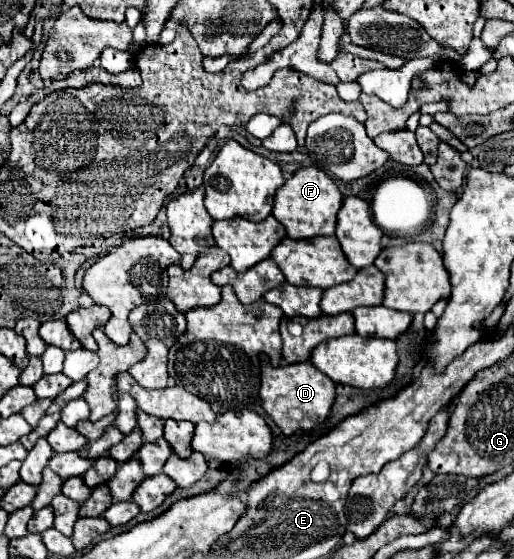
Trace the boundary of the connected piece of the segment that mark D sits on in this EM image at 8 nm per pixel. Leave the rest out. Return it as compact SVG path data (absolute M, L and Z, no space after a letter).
M310 361L278 367L264 363L260 381L262 409L270 415L270 419L280 427L284 435L292 435L300 429L312 429L316 423L328 417L330 407L334 403L334 381L328 381L328 377L324 377L324 373L320 373Z

